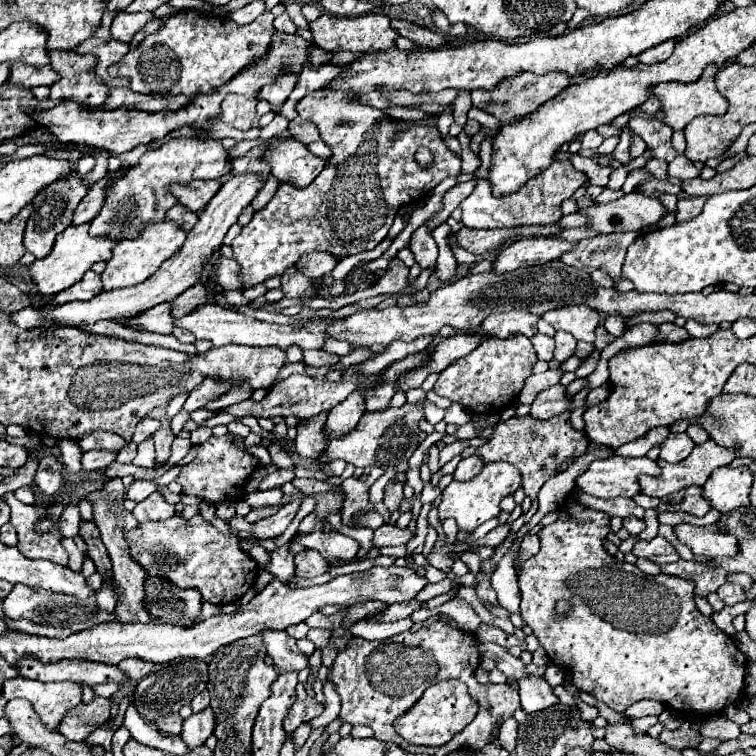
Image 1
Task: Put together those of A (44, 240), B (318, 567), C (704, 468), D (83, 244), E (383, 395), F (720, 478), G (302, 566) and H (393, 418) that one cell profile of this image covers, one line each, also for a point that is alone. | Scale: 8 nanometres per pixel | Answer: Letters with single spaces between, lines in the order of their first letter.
A
B G
C
D
E
F
H

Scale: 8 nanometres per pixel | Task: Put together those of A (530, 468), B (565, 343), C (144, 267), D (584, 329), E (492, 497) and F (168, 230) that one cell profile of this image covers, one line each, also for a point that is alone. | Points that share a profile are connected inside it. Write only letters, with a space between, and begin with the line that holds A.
A
B
C F
D
E

